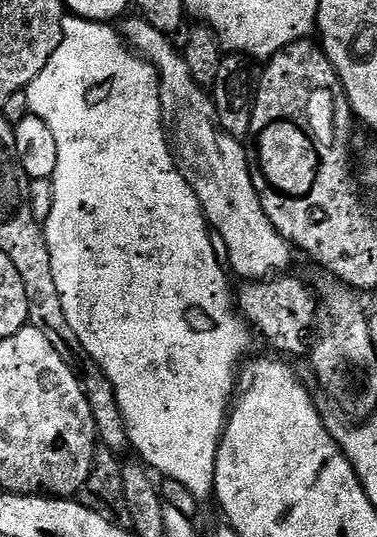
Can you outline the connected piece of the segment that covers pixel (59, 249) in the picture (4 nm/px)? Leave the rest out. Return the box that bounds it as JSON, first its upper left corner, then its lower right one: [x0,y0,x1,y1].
[26,16,253,502]

